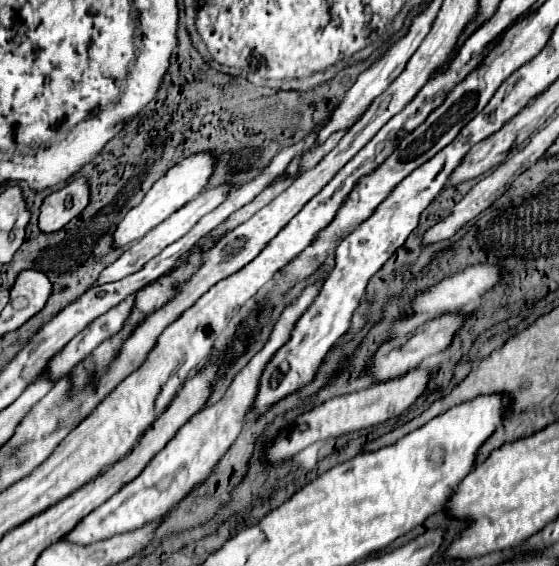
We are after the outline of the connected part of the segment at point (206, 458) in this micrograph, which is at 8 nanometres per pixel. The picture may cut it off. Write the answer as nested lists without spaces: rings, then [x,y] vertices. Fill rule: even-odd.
[[[321,282],[309,284],[297,296],[297,300],[293,300],[281,312],[277,324],[271,330],[271,336],[269,336],[267,344],[233,378],[233,382],[227,388],[225,396],[217,404],[201,408],[185,426],[181,426],[177,436],[173,440],[169,440],[169,444],[149,462],[149,466],[133,482],[125,484],[113,498],[109,498],[109,502],[101,504],[97,510],[93,510],[89,516],[85,516],[65,536],[65,540],[87,546],[87,544],[111,538],[113,534],[123,534],[123,532],[129,532],[129,530],[137,530],[143,524],[147,524],[147,522],[151,522],[155,518],[161,518],[167,510],[177,506],[179,500],[185,498],[195,484],[203,482],[211,474],[211,470],[219,462],[219,458],[233,444],[233,440],[239,436],[239,432],[245,428],[245,424],[249,420],[249,414],[253,410],[255,396],[257,396],[257,382],[259,382],[265,366],[269,364],[273,354],[289,340],[289,334],[293,332],[295,322],[313,304],[315,296],[319,294],[319,288],[321,288]]]

